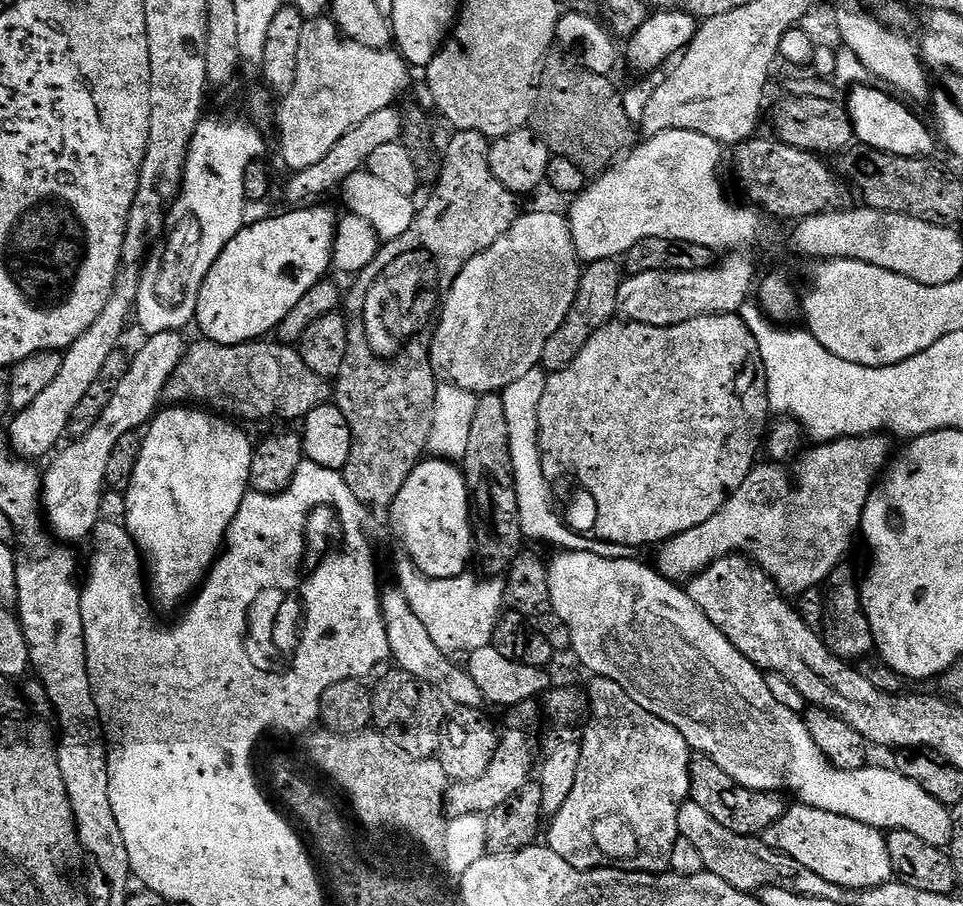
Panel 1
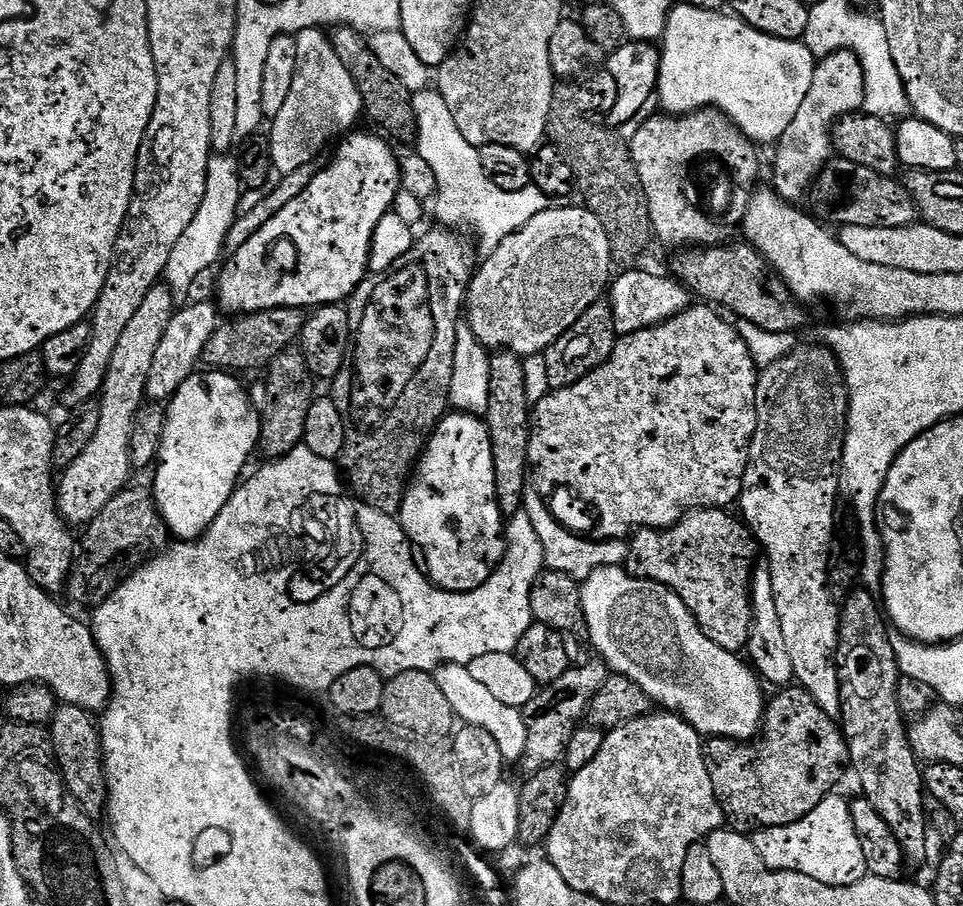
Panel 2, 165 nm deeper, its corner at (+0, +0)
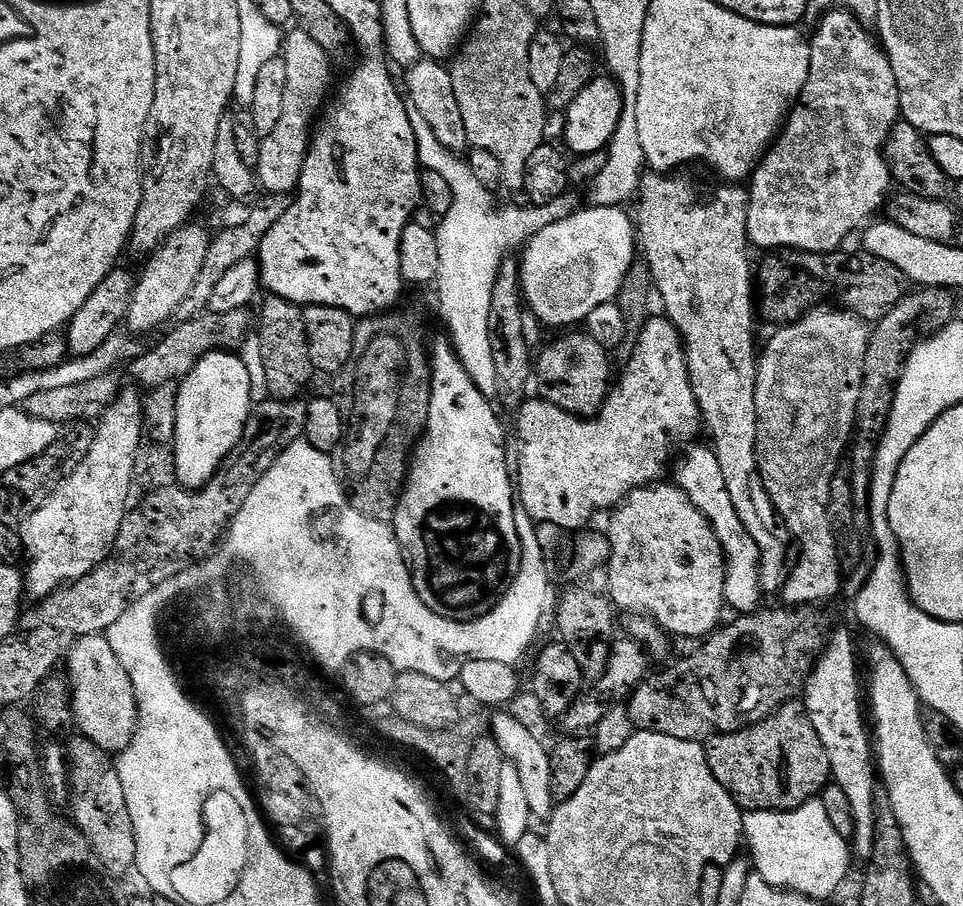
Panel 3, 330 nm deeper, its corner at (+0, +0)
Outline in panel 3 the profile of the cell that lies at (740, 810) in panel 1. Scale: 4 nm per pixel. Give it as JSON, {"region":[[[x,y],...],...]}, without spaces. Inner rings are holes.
{"region":[[[800,702],[783,704],[772,715],[749,728],[713,736],[707,741],[704,753],[714,778],[722,782],[741,809],[749,812],[792,812],[807,800],[817,799],[828,787],[832,774],[830,758],[818,738],[818,730],[814,730],[814,722],[810,722],[808,712]]]}

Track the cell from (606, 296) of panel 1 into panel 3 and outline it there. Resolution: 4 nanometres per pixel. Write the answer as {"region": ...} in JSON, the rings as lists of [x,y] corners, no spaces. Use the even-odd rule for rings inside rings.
{"region":[[[572,330],[569,336],[556,340],[534,360],[534,388],[539,399],[550,402],[575,416],[591,418],[600,411],[608,398],[614,380],[612,364],[608,361],[609,349],[598,346],[587,331]],[[580,331],[580,332],[576,332]],[[609,383],[609,384],[608,384]]]}

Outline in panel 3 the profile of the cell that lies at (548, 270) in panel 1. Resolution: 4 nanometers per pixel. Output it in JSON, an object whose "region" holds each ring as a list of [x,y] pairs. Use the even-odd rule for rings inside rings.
{"region":[[[591,206],[581,207],[579,210],[570,213],[566,218],[562,218],[558,222],[554,222],[550,226],[546,226],[540,232],[535,232],[532,239],[523,245],[522,253],[524,257],[519,257],[520,265],[520,291],[524,293],[524,303],[527,311],[532,312],[544,324],[553,324],[554,327],[560,328],[563,324],[572,324],[568,326],[576,326],[579,322],[587,321],[590,310],[595,310],[597,306],[613,303],[617,299],[623,279],[626,278],[627,272],[632,264],[638,260],[638,243],[637,243],[637,227],[631,215],[624,213],[623,207],[618,208],[593,208]]]}

